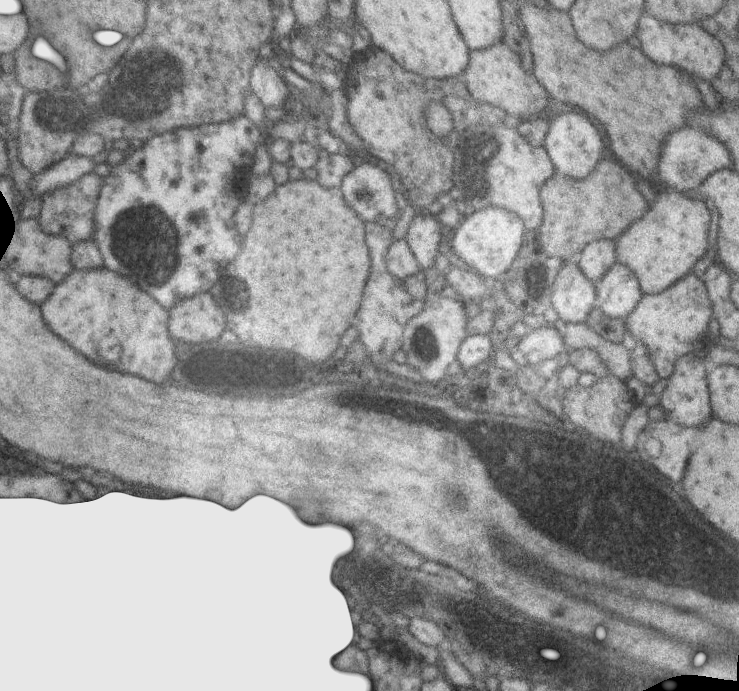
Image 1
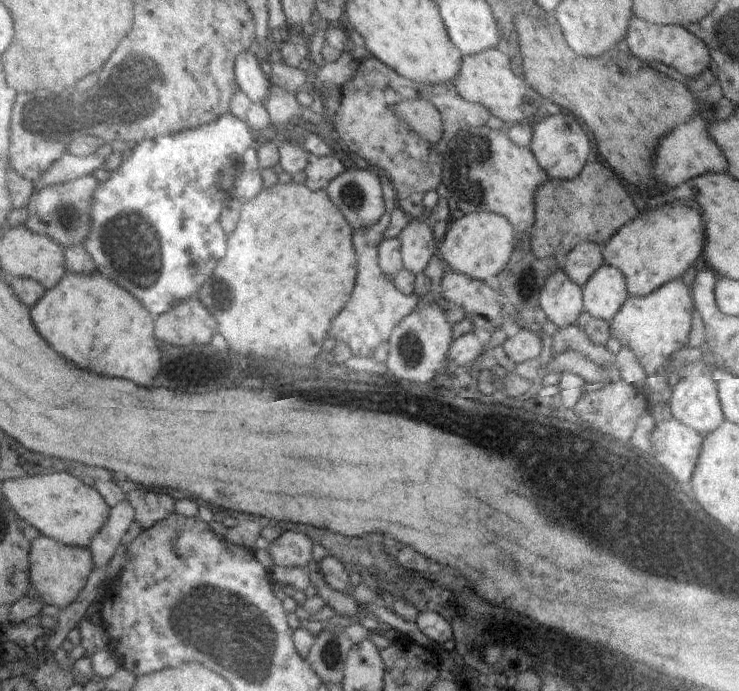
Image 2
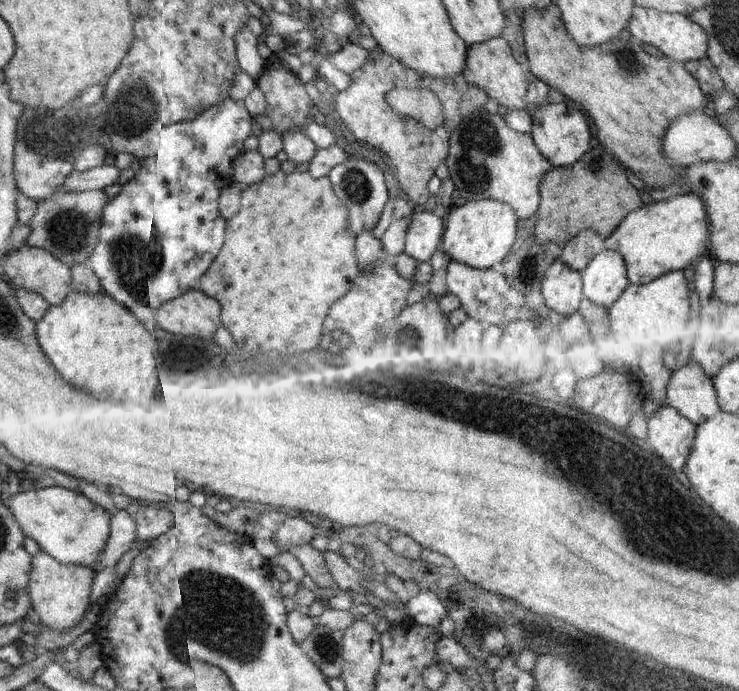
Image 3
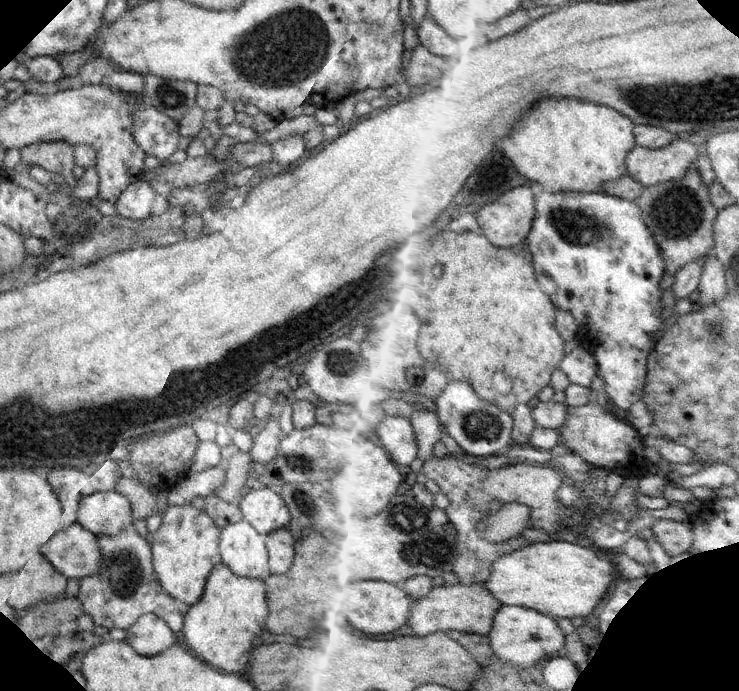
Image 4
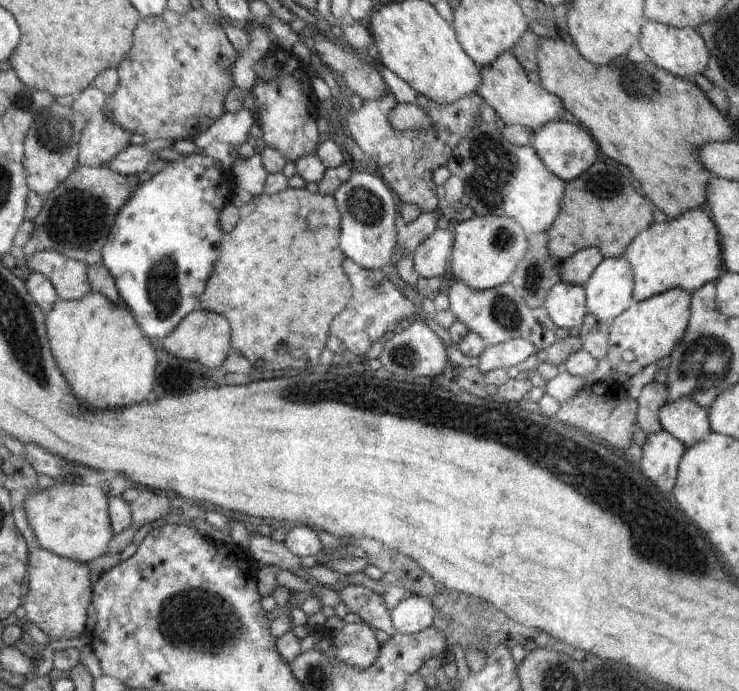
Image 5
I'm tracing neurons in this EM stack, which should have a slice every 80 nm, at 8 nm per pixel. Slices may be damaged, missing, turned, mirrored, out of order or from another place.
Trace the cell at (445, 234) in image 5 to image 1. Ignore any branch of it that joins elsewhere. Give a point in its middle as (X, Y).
(424, 238)

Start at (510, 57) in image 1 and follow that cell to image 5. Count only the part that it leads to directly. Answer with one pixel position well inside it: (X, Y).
(505, 86)

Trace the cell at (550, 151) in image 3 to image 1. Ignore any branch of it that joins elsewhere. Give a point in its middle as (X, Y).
(575, 146)

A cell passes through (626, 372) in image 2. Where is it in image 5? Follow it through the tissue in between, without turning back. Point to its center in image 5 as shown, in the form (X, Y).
(655, 395)

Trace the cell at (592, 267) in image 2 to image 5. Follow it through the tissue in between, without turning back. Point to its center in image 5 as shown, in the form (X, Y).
(577, 269)

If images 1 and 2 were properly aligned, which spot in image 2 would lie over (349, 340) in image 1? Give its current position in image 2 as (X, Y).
(338, 341)

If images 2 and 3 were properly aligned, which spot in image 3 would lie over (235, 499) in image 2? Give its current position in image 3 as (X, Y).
(232, 486)

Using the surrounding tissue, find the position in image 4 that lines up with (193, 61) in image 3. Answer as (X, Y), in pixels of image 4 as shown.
(689, 403)

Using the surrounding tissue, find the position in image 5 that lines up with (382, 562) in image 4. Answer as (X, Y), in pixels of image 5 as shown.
(531, 175)

